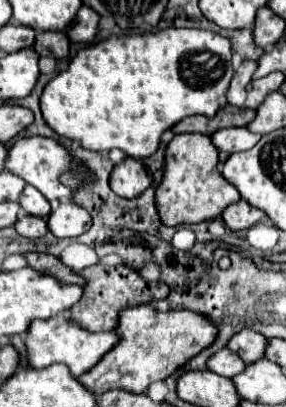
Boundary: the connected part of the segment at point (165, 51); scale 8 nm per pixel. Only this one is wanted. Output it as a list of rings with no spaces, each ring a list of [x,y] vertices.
[[[169,27],[145,35],[113,35],[87,49],[81,49],[71,59],[69,67],[47,83],[41,95],[41,113],[55,133],[79,141],[81,147],[89,151],[121,149],[135,159],[145,159],[159,149],[161,135],[185,117],[215,117],[233,75],[235,69],[231,65],[231,43],[217,33]]]

